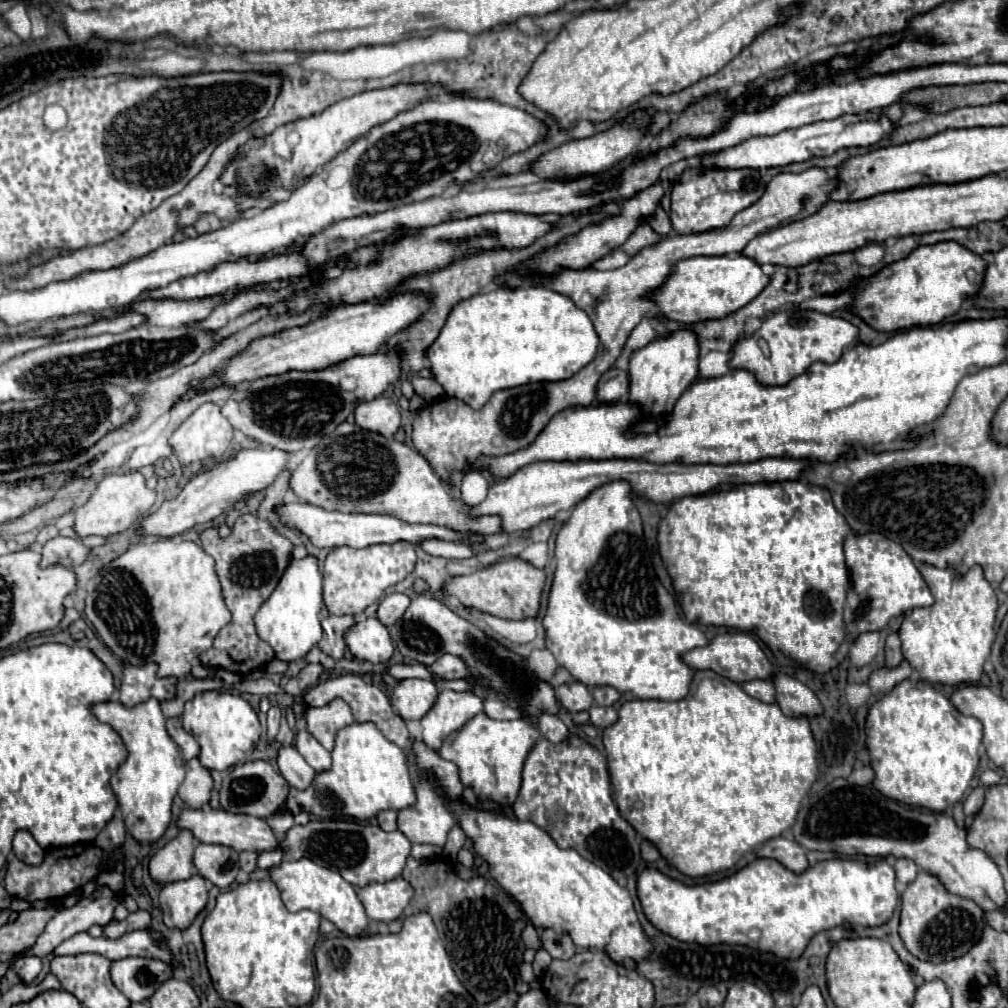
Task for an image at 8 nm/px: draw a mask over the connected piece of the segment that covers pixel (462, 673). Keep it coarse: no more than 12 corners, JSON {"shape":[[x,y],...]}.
{"shape":[[455,655],[439,657],[429,671],[439,679],[465,679],[467,667]]}

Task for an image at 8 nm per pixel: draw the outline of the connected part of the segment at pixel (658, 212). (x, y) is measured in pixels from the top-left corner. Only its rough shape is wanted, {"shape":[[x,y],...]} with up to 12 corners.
{"shape":[[661,205],[649,217],[655,233],[665,235],[671,231],[669,215]]}

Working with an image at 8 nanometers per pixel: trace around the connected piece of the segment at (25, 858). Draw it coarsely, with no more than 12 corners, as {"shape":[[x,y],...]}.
{"shape":[[17,831],[13,853],[29,865],[39,865],[45,851],[29,831]]}

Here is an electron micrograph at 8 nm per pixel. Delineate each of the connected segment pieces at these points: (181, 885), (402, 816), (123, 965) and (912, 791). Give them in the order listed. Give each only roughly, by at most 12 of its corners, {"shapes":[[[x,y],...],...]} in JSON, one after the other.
{"shapes":[[[205,879],[163,885],[167,927],[189,927],[207,905]],[[433,783],[415,785],[417,803],[399,811],[411,843],[443,847],[455,825]],[[129,957],[111,979],[129,1001],[147,1001],[171,979],[177,959]],[[905,679],[867,713],[873,787],[945,811],[981,723]]]}

